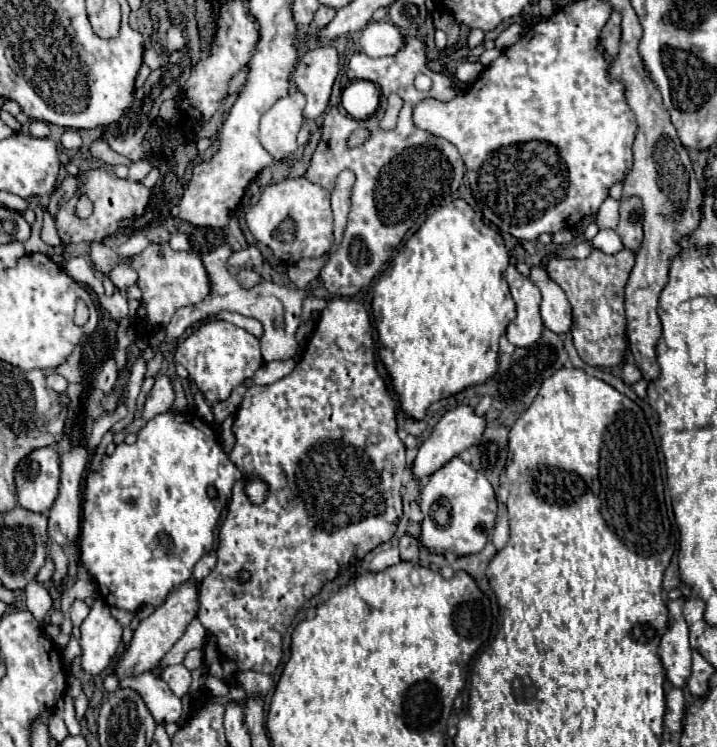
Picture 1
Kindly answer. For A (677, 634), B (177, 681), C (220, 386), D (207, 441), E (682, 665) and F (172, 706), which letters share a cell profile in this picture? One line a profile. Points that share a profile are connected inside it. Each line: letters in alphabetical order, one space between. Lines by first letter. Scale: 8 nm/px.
A E
B
C
D
F

